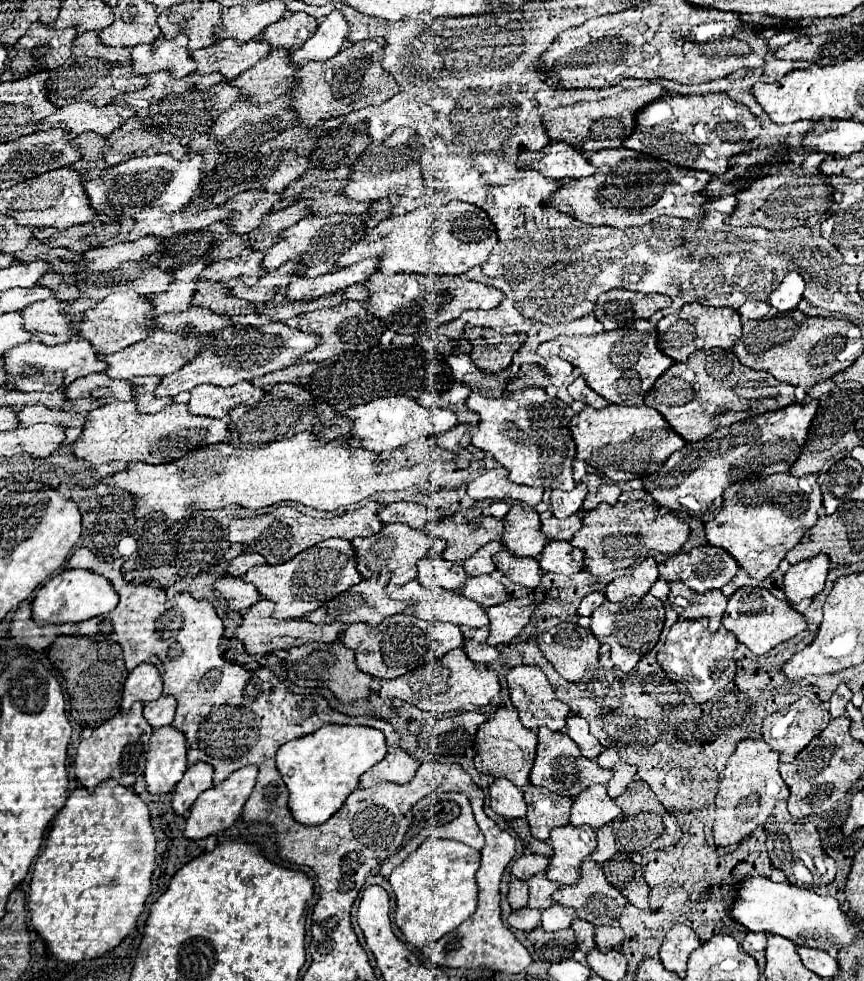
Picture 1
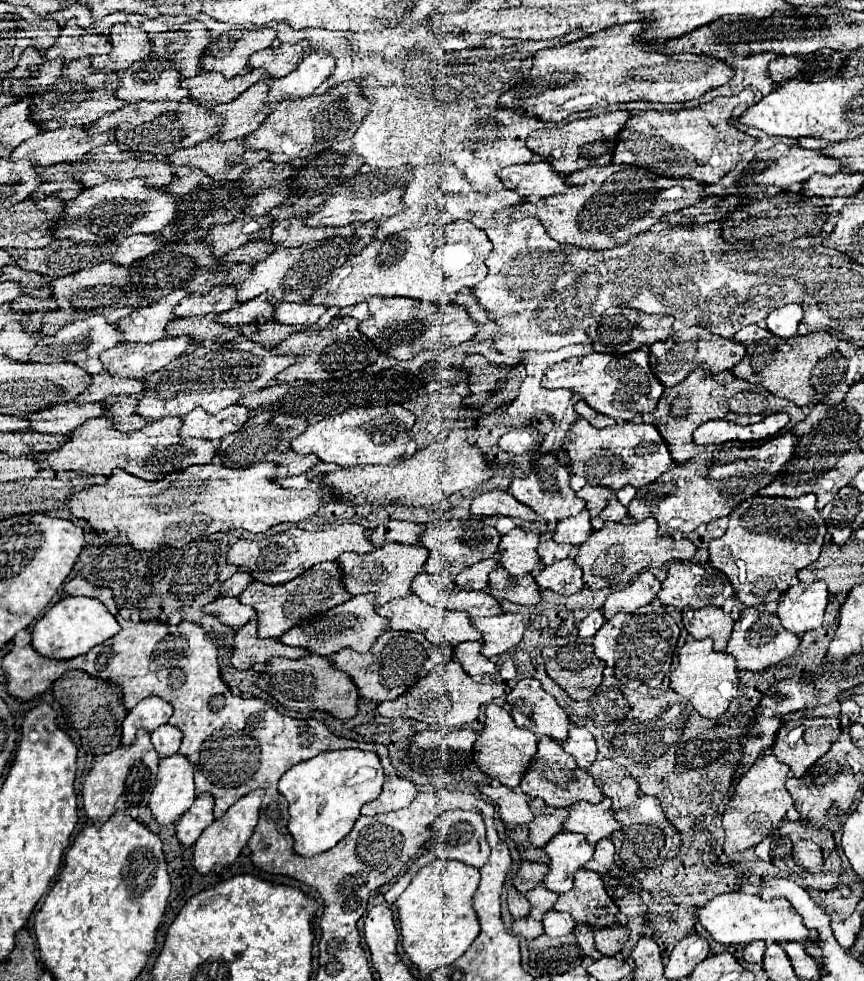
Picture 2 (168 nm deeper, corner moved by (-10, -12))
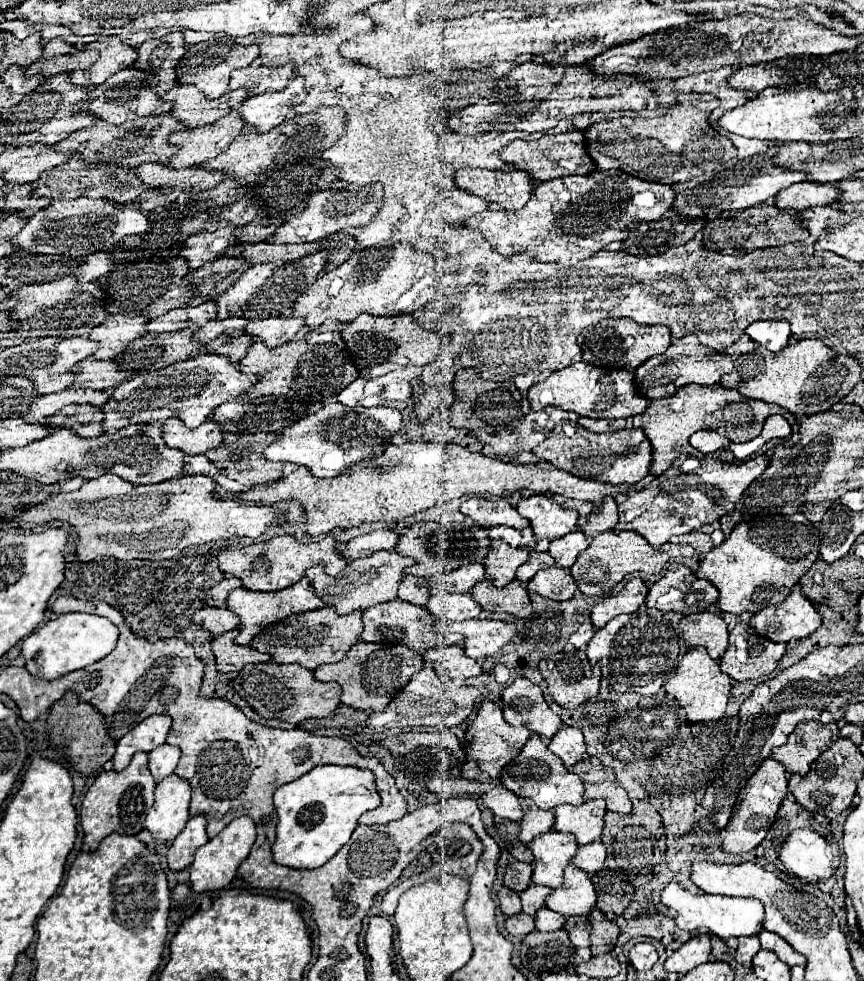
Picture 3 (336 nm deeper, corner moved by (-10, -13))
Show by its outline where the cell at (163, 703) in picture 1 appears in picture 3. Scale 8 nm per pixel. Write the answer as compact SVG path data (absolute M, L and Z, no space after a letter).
M163 743L149 753L149 769L151 769L155 781L161 781L163 777L167 777L175 771L175 767L179 763L179 755L181 755L181 749L175 745L169 745L169 743Z

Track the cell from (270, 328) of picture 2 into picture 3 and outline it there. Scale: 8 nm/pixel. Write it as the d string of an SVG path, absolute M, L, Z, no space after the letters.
M221 335L219 337L219 347L207 347L207 351L211 353L219 353L219 355L227 355L233 361L241 361L243 355L247 355L249 347L255 343L255 339L249 335L241 335L241 337L229 337L229 335Z

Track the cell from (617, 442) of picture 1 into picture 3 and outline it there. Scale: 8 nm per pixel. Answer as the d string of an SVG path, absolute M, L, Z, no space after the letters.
M573 421L557 423L547 439L533 449L533 453L575 477L595 479L609 485L633 485L643 481L649 475L653 461L653 447L643 429L621 429L597 435Z

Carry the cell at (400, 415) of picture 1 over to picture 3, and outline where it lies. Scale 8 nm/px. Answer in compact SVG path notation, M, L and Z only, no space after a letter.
M341 403L307 405L307 415L289 425L279 441L265 449L265 457L271 461L291 461L305 465L317 477L337 477L347 473L353 465L365 459L379 457L385 451L391 437L403 429L403 415L389 407L347 407Z

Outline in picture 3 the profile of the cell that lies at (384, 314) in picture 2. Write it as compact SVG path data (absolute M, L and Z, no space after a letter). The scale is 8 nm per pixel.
M361 313L355 321L347 323L343 327L343 339L347 341L361 375L369 377L379 377L407 365L427 365L429 357L441 349L441 343L445 343L445 337L441 337L439 331L429 331L425 327L421 329L413 315L375 317L369 313Z

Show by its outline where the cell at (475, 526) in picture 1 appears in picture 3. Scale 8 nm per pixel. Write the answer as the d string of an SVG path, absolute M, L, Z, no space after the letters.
M421 521L421 523L409 525L401 531L401 537L399 537L399 543L397 543L395 551L405 555L405 557L415 559L415 565L411 569L407 569L409 575L429 579L437 573L451 573L457 567L467 565L467 563L483 563L483 559L489 553L491 539L489 537L477 539L477 537L467 537L467 535L471 535L471 533L465 533L463 523L441 525L441 523L435 523L435 521L431 521L431 523Z

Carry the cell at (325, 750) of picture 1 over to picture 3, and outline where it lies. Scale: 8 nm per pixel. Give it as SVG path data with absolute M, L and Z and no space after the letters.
M317 765L297 781L277 787L275 809L279 823L277 841L273 843L275 863L295 869L321 867L347 843L357 827L357 819L379 803L375 775L369 769L351 765Z

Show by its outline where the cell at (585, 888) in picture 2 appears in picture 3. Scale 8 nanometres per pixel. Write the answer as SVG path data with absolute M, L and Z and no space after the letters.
M569 865L565 869L565 883L559 889L553 889L547 897L545 905L551 911L557 911L565 917L571 915L583 915L587 917L597 903L595 887L589 879L589 875L575 865Z

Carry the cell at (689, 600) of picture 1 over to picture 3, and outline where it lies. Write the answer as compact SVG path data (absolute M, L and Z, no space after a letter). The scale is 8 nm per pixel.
M709 611L685 615L679 623L679 631L689 647L705 647L713 659L723 657L727 649L727 623Z

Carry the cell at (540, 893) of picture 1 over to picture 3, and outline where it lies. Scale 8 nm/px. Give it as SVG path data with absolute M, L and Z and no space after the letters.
M531 885L521 893L521 901L523 901L523 913L527 915L535 915L537 909L541 909L545 905L545 897L551 893L549 887L541 887L541 885Z

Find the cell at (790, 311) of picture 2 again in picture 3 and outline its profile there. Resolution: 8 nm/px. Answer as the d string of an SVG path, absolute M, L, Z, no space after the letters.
M773 319L773 321L755 321L751 323L745 333L757 341L759 345L765 345L771 351L779 351L789 343L791 337L791 329L789 329L789 321L781 319Z

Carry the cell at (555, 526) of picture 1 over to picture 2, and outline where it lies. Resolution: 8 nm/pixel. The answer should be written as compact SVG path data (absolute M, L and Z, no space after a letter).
M555 540L541 542L539 548L537 548L537 552L539 552L539 560L541 560L543 566L551 566L553 562L567 558L571 550L573 550L573 546L569 546L569 544L557 544Z

